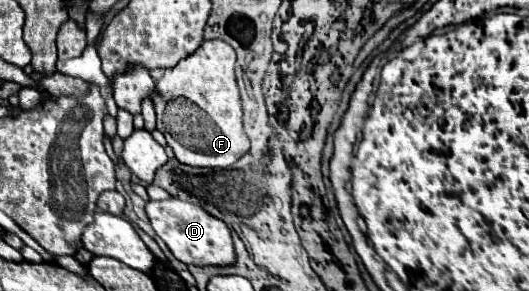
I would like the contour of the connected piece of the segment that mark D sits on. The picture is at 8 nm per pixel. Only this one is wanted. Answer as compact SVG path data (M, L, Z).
M168 198L162 202L148 202L146 214L148 214L150 224L156 230L156 234L164 240L164 244L170 248L170 252L184 264L226 266L226 264L234 262L236 256L234 256L234 246L232 246L228 226L222 220L210 216L200 206L182 202L178 198Z

